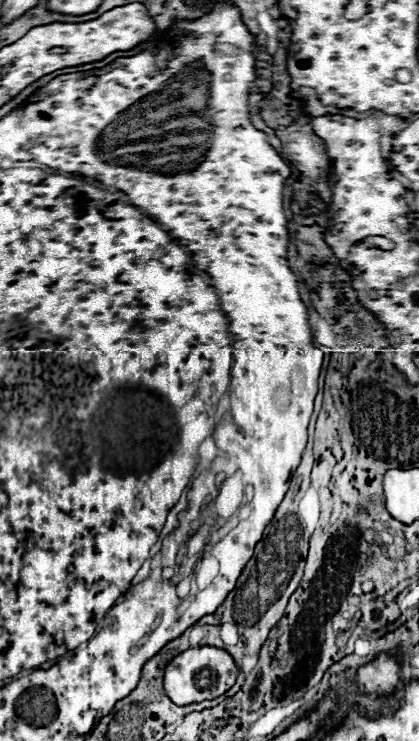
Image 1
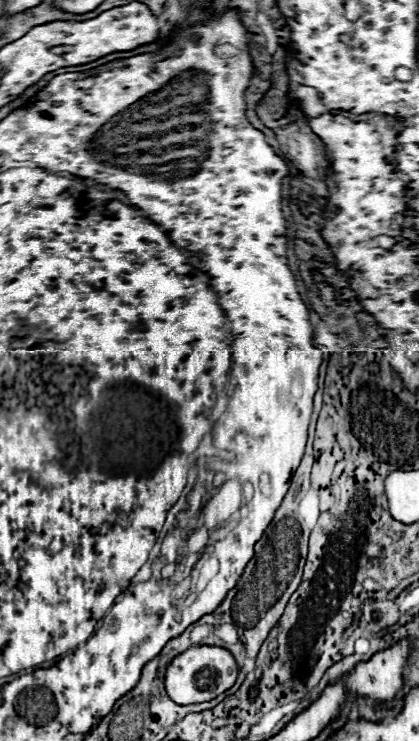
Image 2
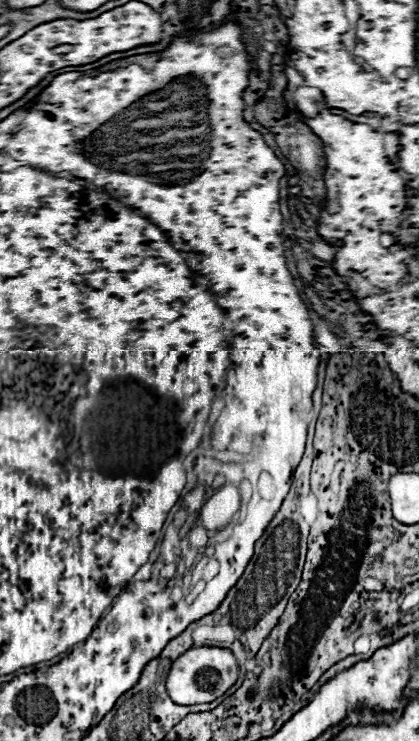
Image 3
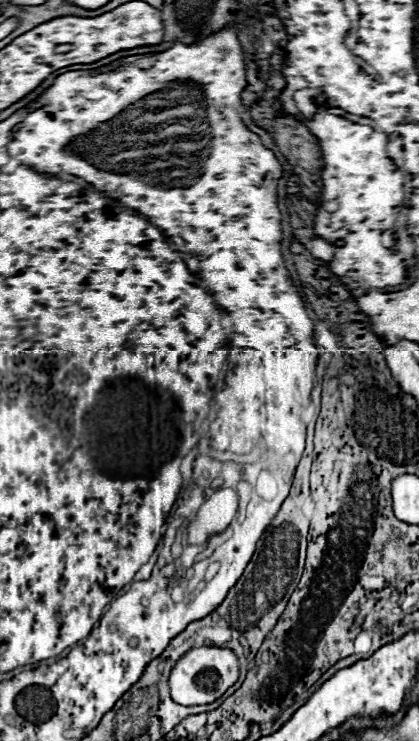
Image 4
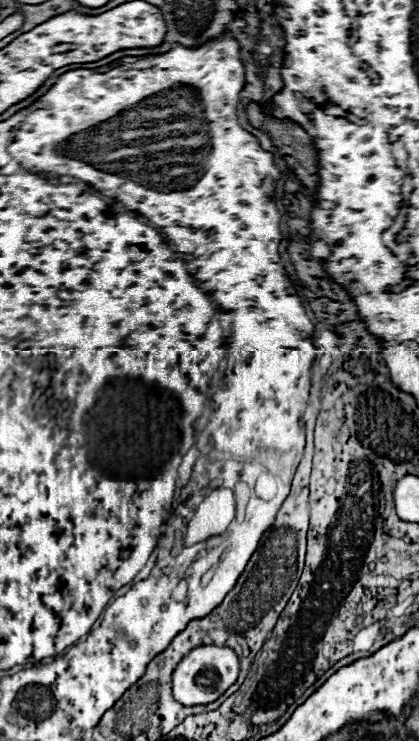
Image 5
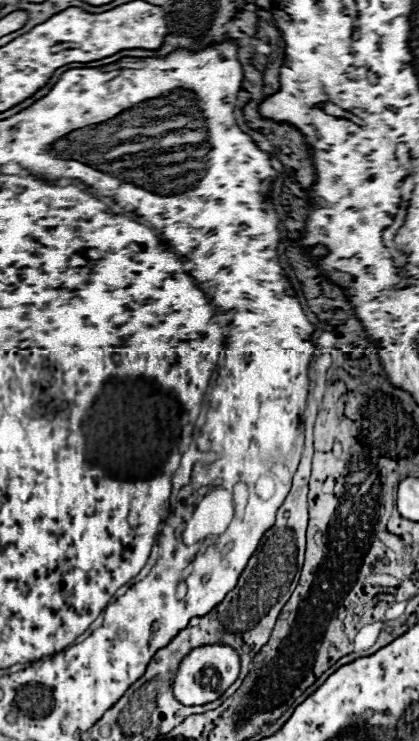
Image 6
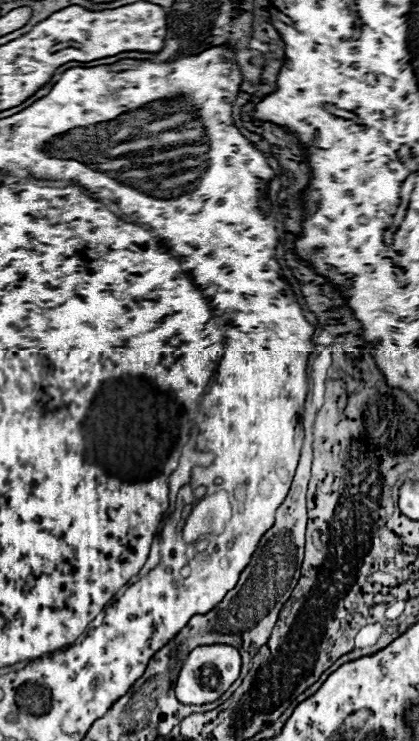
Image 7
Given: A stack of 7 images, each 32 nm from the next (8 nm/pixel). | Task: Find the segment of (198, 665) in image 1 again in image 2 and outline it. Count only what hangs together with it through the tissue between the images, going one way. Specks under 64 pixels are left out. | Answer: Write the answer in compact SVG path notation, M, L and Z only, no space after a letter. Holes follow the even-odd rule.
M194 646L188 648L188 652L176 656L176 660L172 660L164 684L168 696L176 704L186 706L186 704L200 704L200 702L214 700L236 682L236 676L238 676L238 664L228 650L218 646Z

